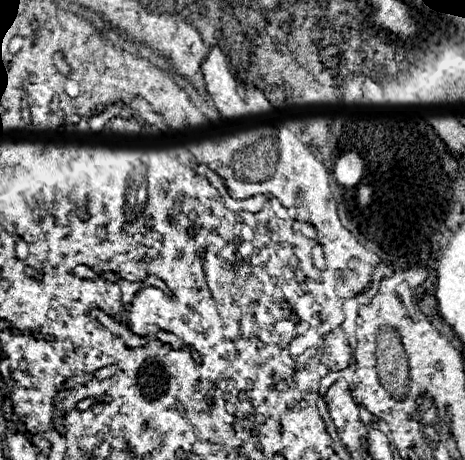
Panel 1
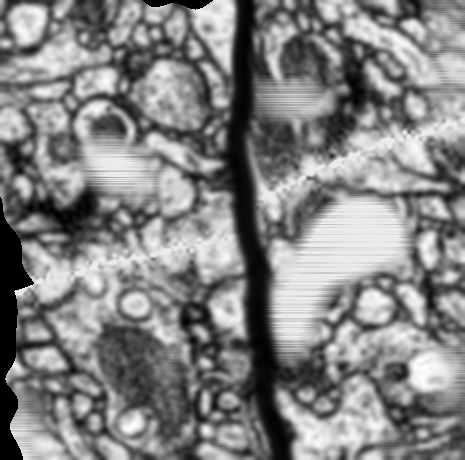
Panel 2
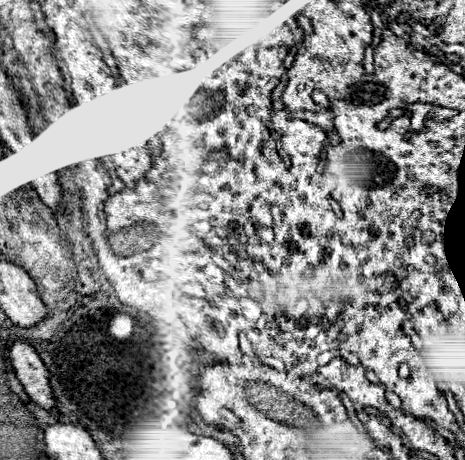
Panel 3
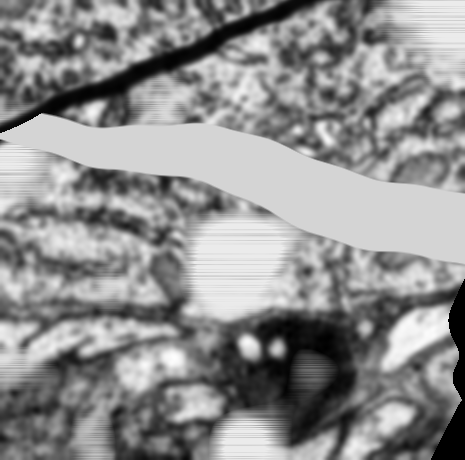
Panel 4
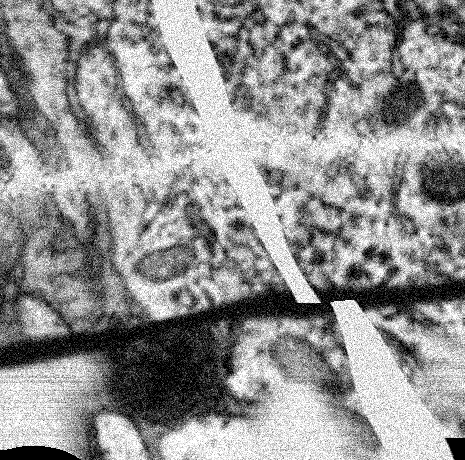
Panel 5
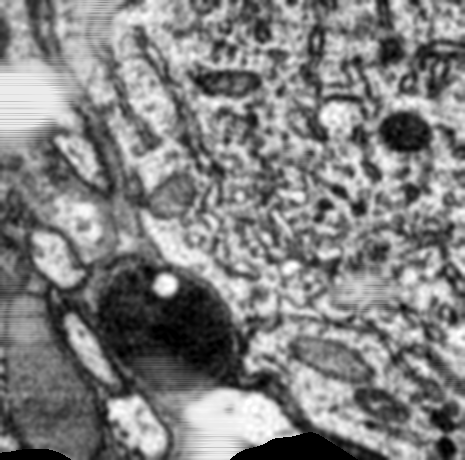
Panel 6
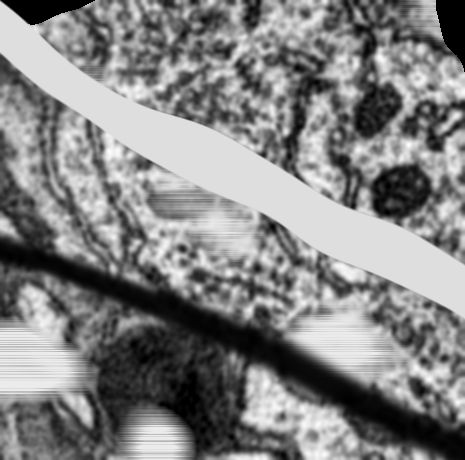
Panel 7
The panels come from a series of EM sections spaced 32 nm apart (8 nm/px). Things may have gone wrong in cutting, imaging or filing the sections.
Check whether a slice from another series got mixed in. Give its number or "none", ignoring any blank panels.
2

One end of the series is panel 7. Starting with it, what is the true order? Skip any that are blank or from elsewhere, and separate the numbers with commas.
7, 5, 3, 6, 1, 4

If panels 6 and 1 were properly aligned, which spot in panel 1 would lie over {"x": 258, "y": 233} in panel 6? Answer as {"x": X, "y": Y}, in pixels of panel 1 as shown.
{"x": 281, "y": 259}

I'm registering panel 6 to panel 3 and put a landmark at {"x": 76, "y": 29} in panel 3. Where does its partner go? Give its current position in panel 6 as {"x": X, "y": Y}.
{"x": 127, "y": 50}

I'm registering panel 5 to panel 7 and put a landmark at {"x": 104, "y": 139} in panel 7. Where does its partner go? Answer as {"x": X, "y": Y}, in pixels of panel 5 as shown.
{"x": 125, "y": 73}

